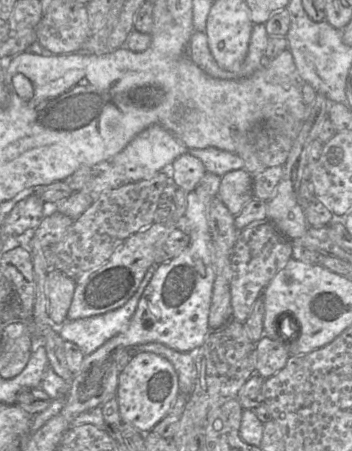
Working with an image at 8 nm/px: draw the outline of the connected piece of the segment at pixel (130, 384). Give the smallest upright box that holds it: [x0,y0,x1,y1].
[116,352,179,433]

